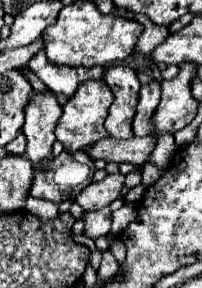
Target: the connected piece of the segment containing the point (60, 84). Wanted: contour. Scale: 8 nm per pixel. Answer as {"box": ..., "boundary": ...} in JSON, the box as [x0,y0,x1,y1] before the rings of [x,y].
{"box":[27,51,105,97],"boundary":[[[43,51],[35,53],[35,57],[31,57],[27,67],[47,85],[47,89],[51,89],[53,93],[65,93],[67,97],[71,97],[83,81],[87,81],[87,79],[101,79],[103,71],[105,71],[103,67],[95,67],[95,69],[67,69],[67,65],[51,63],[45,57]]]}

